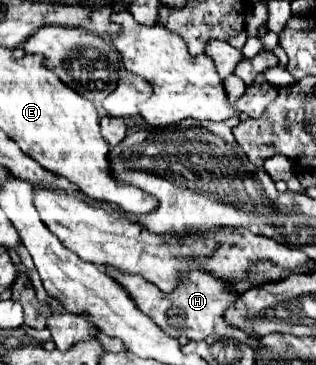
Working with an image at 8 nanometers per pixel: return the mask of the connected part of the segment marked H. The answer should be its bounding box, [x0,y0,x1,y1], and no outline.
[115,269,261,349]

